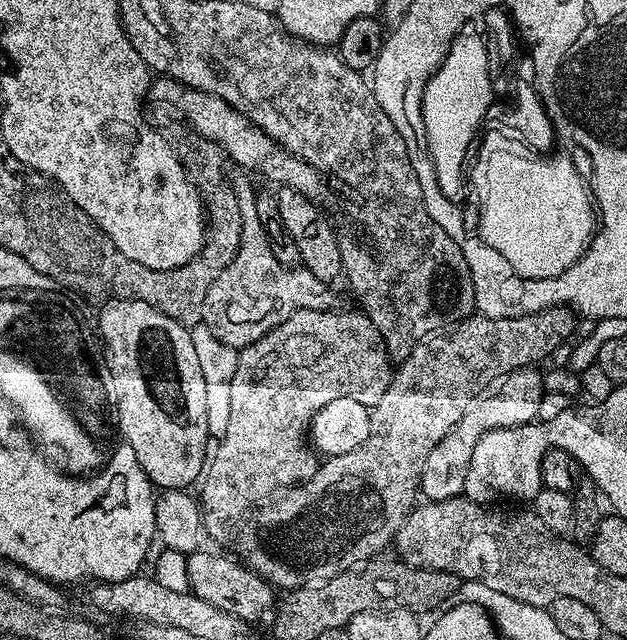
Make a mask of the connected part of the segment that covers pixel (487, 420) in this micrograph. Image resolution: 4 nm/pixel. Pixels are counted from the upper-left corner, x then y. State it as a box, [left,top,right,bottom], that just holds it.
[419,367,545,500]

